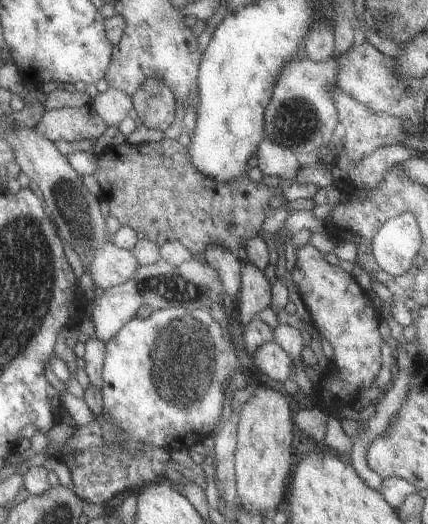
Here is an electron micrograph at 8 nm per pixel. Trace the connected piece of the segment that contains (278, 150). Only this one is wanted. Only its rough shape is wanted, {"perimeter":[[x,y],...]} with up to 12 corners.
{"perimeter":[[263,134],[255,156],[264,176],[292,180],[300,164],[290,148]]}

